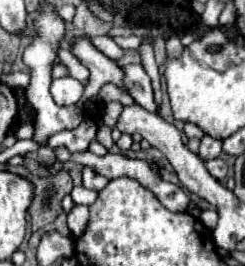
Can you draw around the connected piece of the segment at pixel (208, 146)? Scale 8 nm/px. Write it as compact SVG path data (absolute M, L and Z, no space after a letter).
M206 135L206 137L202 139L202 143L200 143L198 157L200 157L202 161L206 161L206 159L216 159L216 157L220 157L220 153L222 153L222 141L212 139L210 135Z

